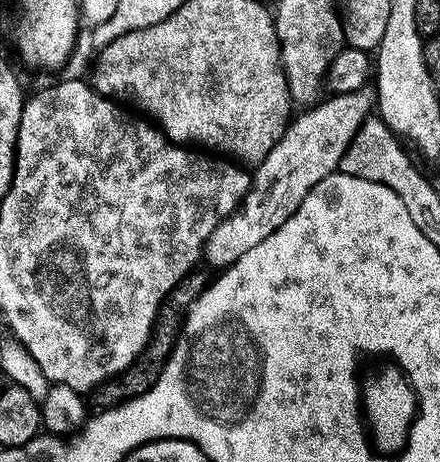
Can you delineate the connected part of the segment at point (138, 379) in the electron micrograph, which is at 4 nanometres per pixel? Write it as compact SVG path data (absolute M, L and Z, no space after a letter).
M194 270L192 273L185 275L175 285L173 292L165 298L165 302L161 304L159 317L153 322L153 331L149 334L149 343L146 344L145 350L138 355L132 367L124 372L116 381L108 384L110 404L116 405L125 402L126 399L134 399L136 395L147 393L147 389L151 389L151 385L157 380L157 375L161 372L161 367L165 364L169 357L170 351L173 349L174 343L177 342L177 336L181 333L181 322L189 306L204 293L206 287L211 282L211 275L208 270Z

